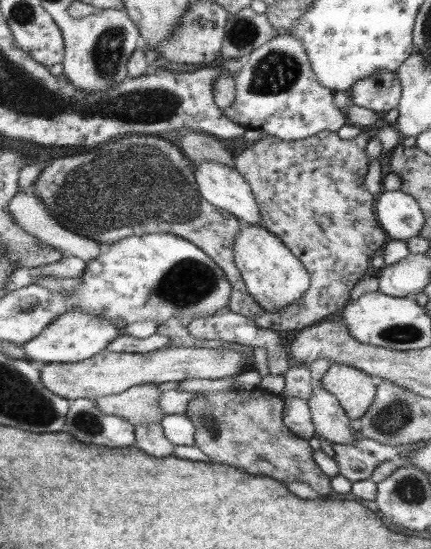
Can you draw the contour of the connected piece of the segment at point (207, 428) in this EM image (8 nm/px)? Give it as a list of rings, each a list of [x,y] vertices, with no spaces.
[[[228,386],[225,391],[195,393],[185,415],[195,427],[194,444],[213,463],[230,464],[249,474],[274,478],[283,484],[306,482],[321,495],[332,492],[330,478],[312,457],[311,441],[292,433],[283,423],[284,396],[261,387],[245,390]]]

